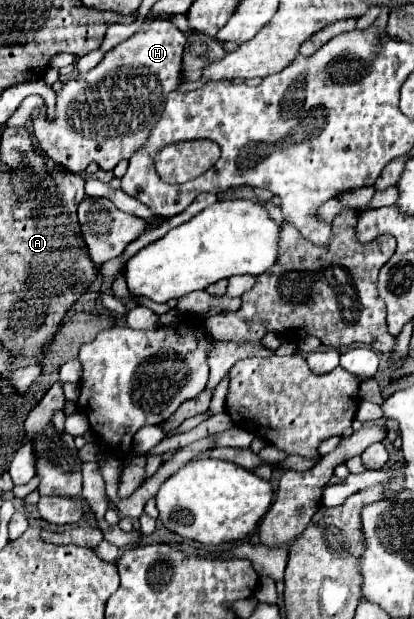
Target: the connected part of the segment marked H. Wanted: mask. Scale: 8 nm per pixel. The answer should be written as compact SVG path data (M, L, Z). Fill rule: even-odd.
M158 16L150 26L140 28L126 42L110 50L94 70L64 82L62 90L56 94L54 122L50 122L46 114L32 120L34 136L38 138L40 148L62 168L80 174L90 196L104 196L122 212L136 214L144 220L154 218L144 204L138 204L138 200L124 194L120 188L114 190L108 182L86 174L86 168L90 162L98 162L100 168L112 170L120 160L128 160L134 150L146 142L160 112L164 110L166 94L178 86L180 60L186 42L187 37L172 24L172 20ZM68 98L72 100L68 102Z

